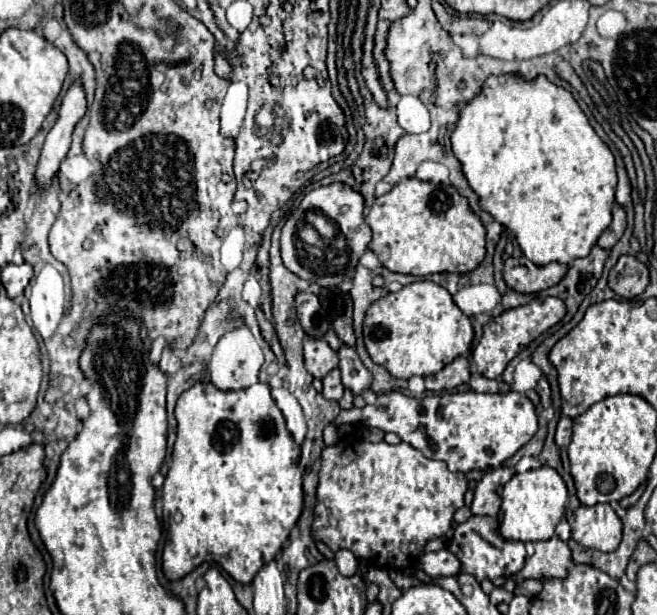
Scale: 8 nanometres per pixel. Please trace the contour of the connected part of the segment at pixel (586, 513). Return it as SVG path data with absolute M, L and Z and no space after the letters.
M597 503L593 507L581 505L575 511L571 539L587 549L615 551L621 543L621 529L621 519L609 503Z

